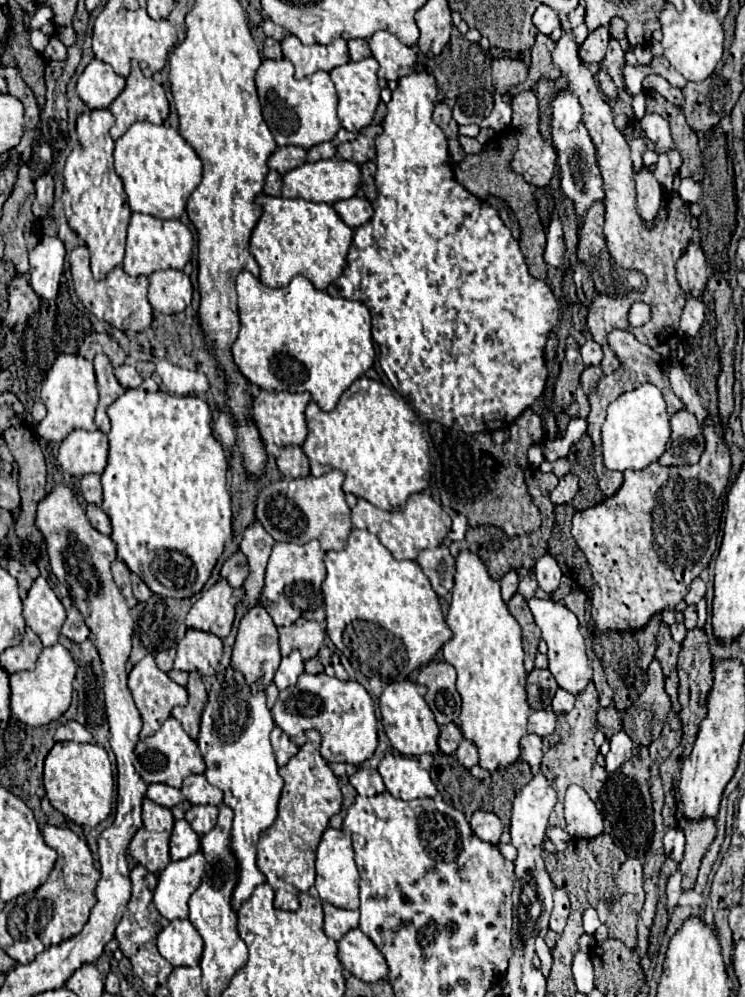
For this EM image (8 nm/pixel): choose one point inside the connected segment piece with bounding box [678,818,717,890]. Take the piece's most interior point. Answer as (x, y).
(699, 833)

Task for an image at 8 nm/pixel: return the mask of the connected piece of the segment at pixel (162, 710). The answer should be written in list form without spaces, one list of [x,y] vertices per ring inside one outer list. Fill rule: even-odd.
[[[145,656],[139,664],[133,666],[133,670],[129,672],[129,690],[133,694],[133,702],[143,718],[143,728],[139,732],[139,738],[147,738],[147,736],[153,736],[161,724],[171,716],[171,710],[175,706],[185,706],[185,700],[187,700],[187,690],[179,684],[175,684],[165,672],[161,672],[155,664],[155,658],[153,656]]]

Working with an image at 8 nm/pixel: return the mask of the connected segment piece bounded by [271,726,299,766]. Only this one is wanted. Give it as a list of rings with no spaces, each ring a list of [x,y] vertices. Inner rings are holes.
[[[277,726],[271,732],[271,744],[273,744],[279,766],[285,766],[289,762],[289,758],[293,758],[299,752],[299,748],[289,740],[289,736],[285,736],[285,732],[281,732],[281,728],[277,728]]]

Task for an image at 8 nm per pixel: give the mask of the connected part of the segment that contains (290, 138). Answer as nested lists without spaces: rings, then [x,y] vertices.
[[[265,60],[255,76],[263,120],[273,132],[279,146],[313,148],[321,142],[333,140],[341,122],[337,118],[337,92],[327,72],[315,72],[303,80],[295,80],[293,64],[289,60]]]

